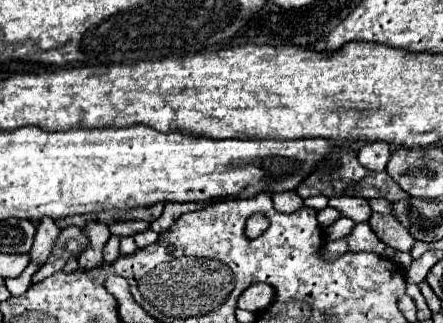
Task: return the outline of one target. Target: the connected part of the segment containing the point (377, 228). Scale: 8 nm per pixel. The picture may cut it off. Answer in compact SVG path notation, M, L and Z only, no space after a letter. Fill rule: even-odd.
M372 212L368 224L372 226L374 234L390 248L409 253L416 240L410 235L404 226L392 216L392 214L378 214Z

